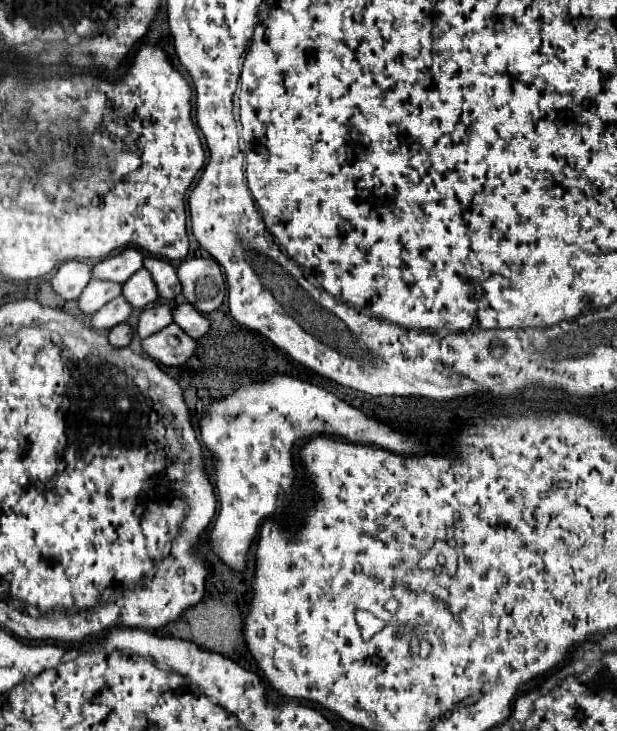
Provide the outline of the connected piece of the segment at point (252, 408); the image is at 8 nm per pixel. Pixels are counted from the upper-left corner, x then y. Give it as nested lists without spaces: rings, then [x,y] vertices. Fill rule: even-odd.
[[[278,374],[262,384],[242,386],[232,396],[212,402],[212,406],[206,410],[204,418],[200,420],[200,432],[202,432],[202,440],[206,442],[208,450],[216,458],[216,488],[218,488],[218,500],[220,500],[220,512],[210,532],[210,540],[212,540],[216,554],[222,558],[222,562],[236,570],[244,570],[248,548],[254,536],[258,534],[260,524],[274,516],[278,494],[290,492],[290,486],[294,482],[290,448],[294,446],[296,440],[308,438],[314,434],[330,434],[330,436],[342,436],[348,442],[356,442],[356,444],[378,444],[380,448],[400,452],[400,454],[422,450],[418,442],[368,418],[360,410],[338,400],[332,392],[318,388],[314,384],[308,384],[304,380],[284,376],[284,374]]]

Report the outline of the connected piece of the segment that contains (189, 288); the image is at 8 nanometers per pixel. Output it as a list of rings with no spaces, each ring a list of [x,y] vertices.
[[[188,258],[178,268],[182,294],[200,312],[212,312],[226,298],[226,280],[222,268],[212,258]]]

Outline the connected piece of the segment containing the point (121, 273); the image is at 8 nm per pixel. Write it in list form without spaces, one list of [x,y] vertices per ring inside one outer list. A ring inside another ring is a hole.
[[[124,248],[120,254],[108,256],[102,262],[96,262],[94,266],[94,278],[110,280],[124,284],[134,272],[138,272],[144,266],[144,256],[138,248]]]

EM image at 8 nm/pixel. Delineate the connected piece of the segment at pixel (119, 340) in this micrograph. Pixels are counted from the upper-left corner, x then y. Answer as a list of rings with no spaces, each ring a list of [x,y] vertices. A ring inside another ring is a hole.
[[[128,322],[114,326],[108,334],[108,340],[110,340],[112,346],[128,346],[130,340],[132,340],[132,326]]]

